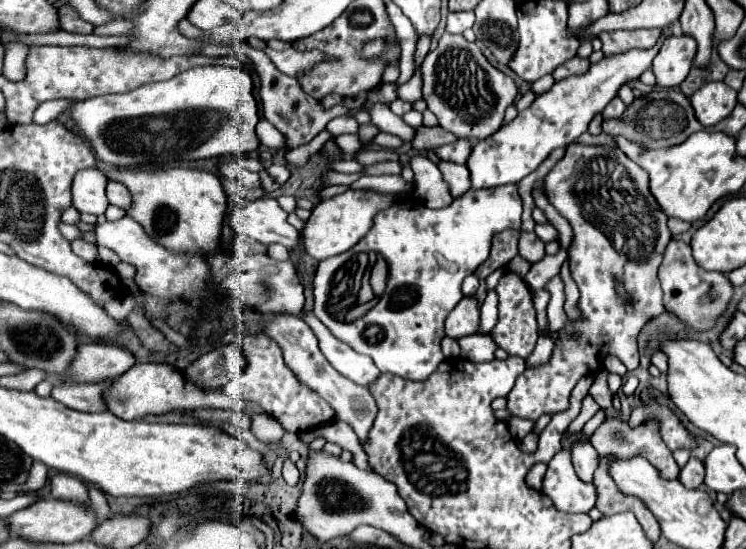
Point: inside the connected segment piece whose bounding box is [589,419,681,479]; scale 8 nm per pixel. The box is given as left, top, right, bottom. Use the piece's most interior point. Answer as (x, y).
(614, 437)

